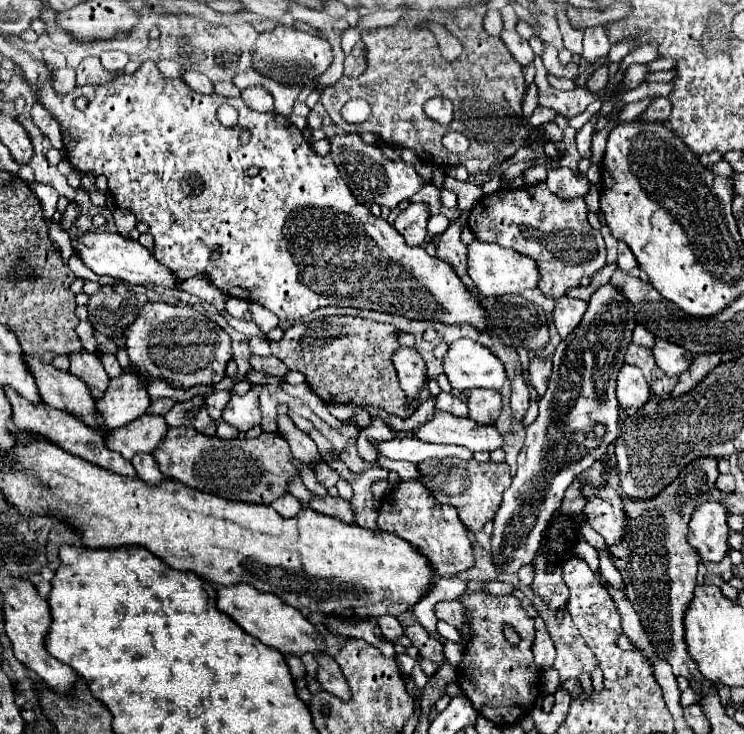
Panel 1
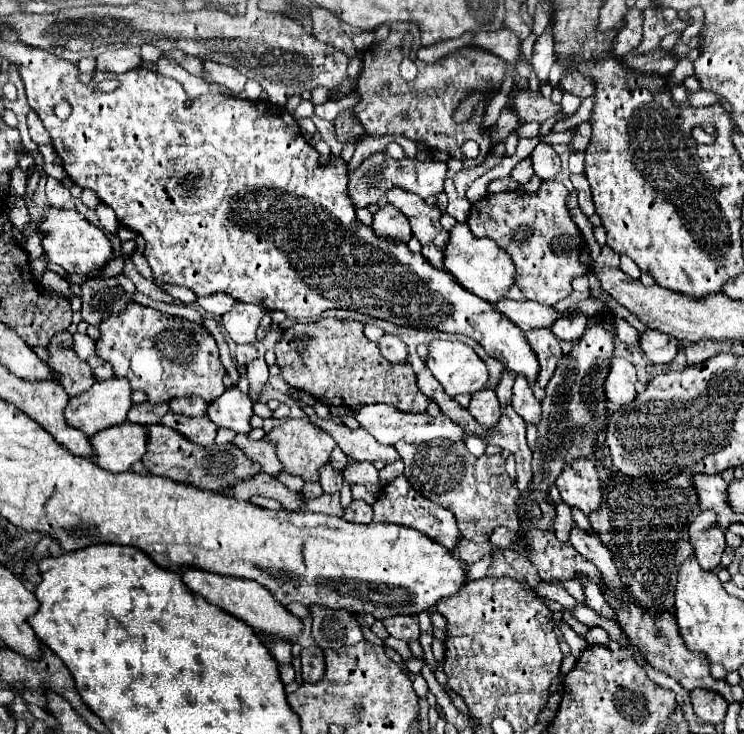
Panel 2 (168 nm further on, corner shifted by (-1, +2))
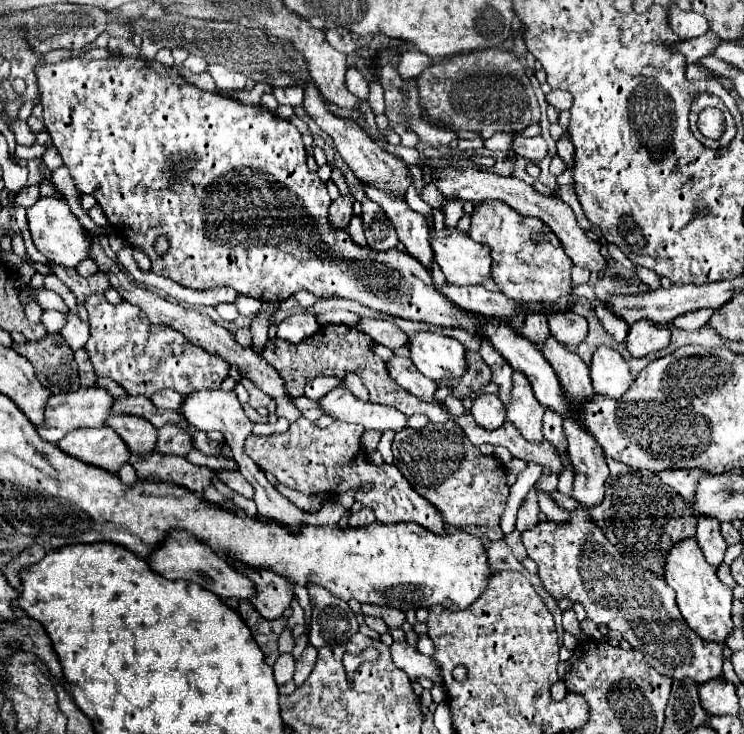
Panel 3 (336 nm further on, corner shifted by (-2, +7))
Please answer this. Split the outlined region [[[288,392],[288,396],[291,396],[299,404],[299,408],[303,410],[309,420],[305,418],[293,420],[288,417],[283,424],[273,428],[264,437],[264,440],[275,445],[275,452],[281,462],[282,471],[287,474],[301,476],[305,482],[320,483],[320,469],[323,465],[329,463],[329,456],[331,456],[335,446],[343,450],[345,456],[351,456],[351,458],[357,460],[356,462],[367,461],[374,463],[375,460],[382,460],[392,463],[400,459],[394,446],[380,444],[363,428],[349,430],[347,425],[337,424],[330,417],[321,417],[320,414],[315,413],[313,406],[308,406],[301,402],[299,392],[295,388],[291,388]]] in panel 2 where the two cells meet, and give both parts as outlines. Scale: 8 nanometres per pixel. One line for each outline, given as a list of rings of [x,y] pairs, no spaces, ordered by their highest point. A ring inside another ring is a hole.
[[[291,388],[288,392],[288,396],[291,396],[299,404],[299,408],[309,418],[311,424],[330,434],[331,438],[337,441],[337,446],[343,450],[345,456],[351,456],[357,460],[356,462],[367,461],[371,463],[374,463],[375,460],[392,463],[400,459],[394,446],[380,444],[363,428],[349,430],[347,425],[337,424],[330,417],[321,417],[320,414],[315,413],[313,406],[301,402],[299,392],[295,388]]]
[[[288,417],[283,424],[266,434],[264,440],[275,445],[275,452],[281,462],[282,471],[293,476],[301,476],[305,482],[320,483],[320,469],[329,463],[329,456],[337,446],[337,441],[333,440],[330,434],[316,428],[305,418],[293,420]]]

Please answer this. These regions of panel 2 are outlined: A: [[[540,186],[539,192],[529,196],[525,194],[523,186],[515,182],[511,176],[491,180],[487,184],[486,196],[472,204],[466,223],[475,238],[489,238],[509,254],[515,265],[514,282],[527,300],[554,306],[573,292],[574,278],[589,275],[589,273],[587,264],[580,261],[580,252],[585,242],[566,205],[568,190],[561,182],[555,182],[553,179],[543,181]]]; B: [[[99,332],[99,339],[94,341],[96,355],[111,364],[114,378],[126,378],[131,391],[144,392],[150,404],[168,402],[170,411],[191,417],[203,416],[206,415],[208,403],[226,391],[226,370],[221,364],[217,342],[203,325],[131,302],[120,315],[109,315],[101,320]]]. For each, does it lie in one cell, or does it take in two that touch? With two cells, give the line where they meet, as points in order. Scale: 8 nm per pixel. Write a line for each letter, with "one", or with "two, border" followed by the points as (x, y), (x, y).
A: two, border (487, 194), (503, 191), (515, 191), (518, 194), (524, 194)
B: two, border (168, 403), (173, 398), (194, 394), (207, 403)

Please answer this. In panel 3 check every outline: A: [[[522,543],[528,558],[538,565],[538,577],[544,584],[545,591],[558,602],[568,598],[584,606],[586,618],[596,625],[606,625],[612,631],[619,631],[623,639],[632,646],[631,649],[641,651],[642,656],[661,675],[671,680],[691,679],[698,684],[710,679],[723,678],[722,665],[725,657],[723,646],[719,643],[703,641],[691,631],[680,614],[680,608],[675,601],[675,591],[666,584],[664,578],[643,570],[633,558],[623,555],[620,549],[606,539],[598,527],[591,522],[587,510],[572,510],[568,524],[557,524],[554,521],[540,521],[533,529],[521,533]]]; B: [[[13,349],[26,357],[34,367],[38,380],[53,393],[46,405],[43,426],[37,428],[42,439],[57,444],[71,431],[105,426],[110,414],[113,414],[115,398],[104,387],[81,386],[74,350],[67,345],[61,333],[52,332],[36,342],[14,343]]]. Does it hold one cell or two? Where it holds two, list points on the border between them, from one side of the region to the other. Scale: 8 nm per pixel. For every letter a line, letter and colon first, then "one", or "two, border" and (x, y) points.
A: one
B: two, border (80, 385), (73, 391), (68, 391), (64, 394), (53, 394)

